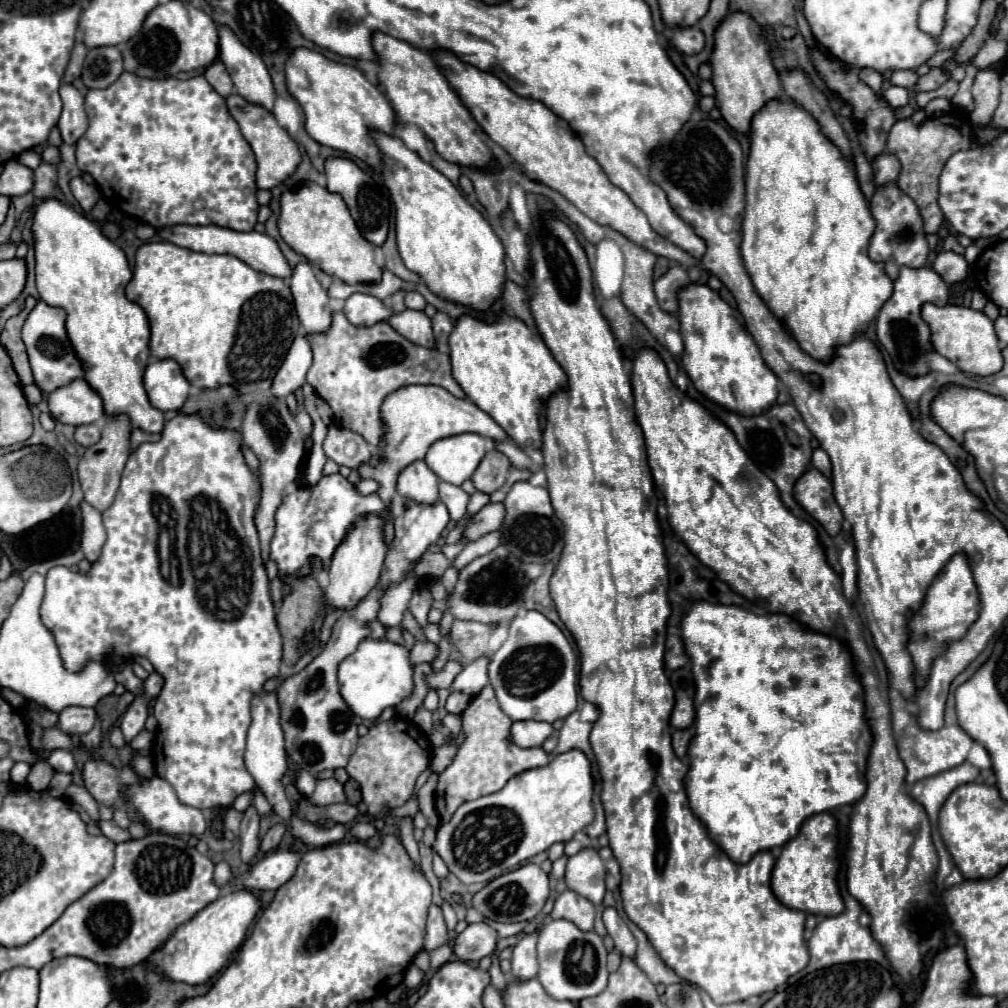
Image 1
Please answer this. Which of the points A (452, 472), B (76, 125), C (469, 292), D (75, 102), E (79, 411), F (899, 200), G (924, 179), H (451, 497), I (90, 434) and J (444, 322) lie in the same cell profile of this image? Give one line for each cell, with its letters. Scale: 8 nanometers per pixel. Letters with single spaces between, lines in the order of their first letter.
A
B D
C
E
F
G
H
I
J

